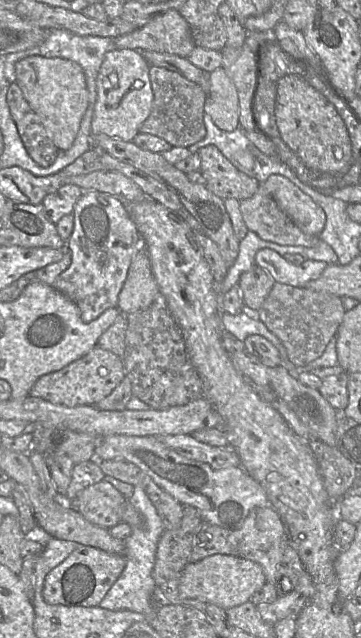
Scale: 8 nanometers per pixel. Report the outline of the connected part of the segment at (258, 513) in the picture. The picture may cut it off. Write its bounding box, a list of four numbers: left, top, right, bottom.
[191,506,289,590]

